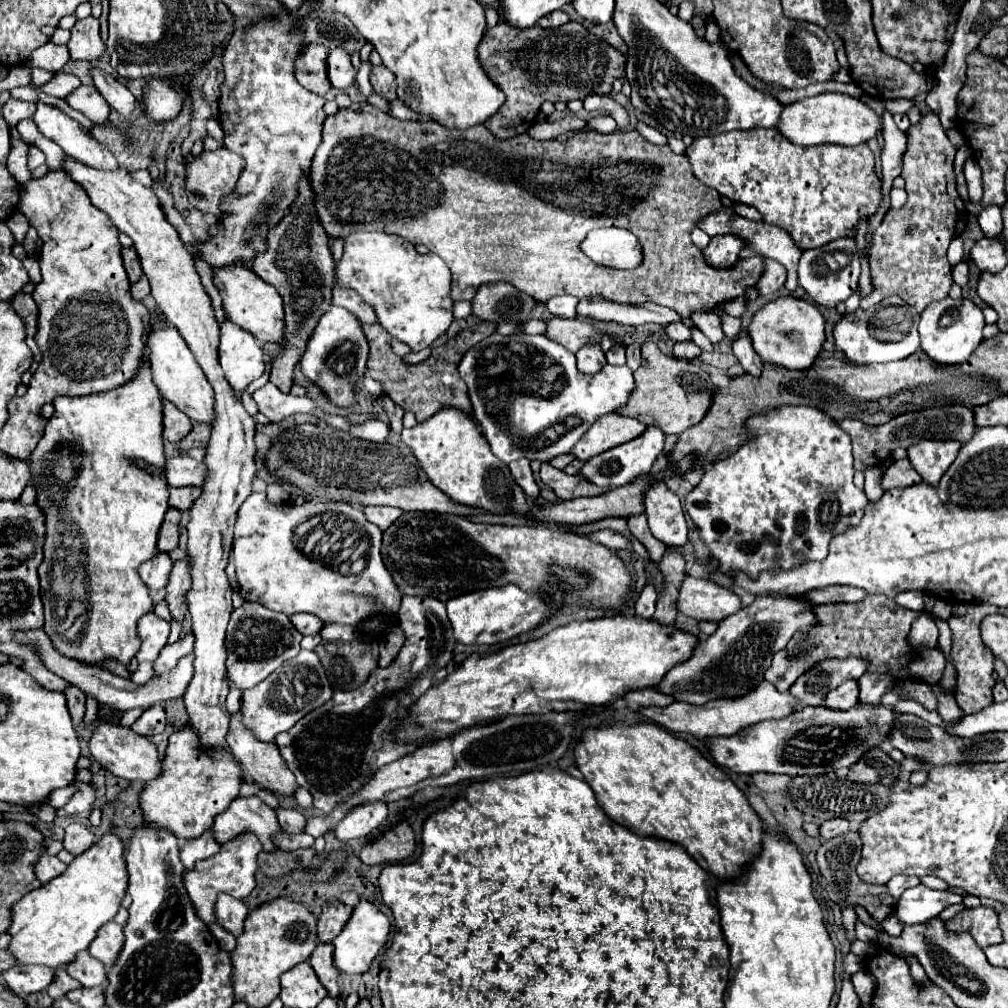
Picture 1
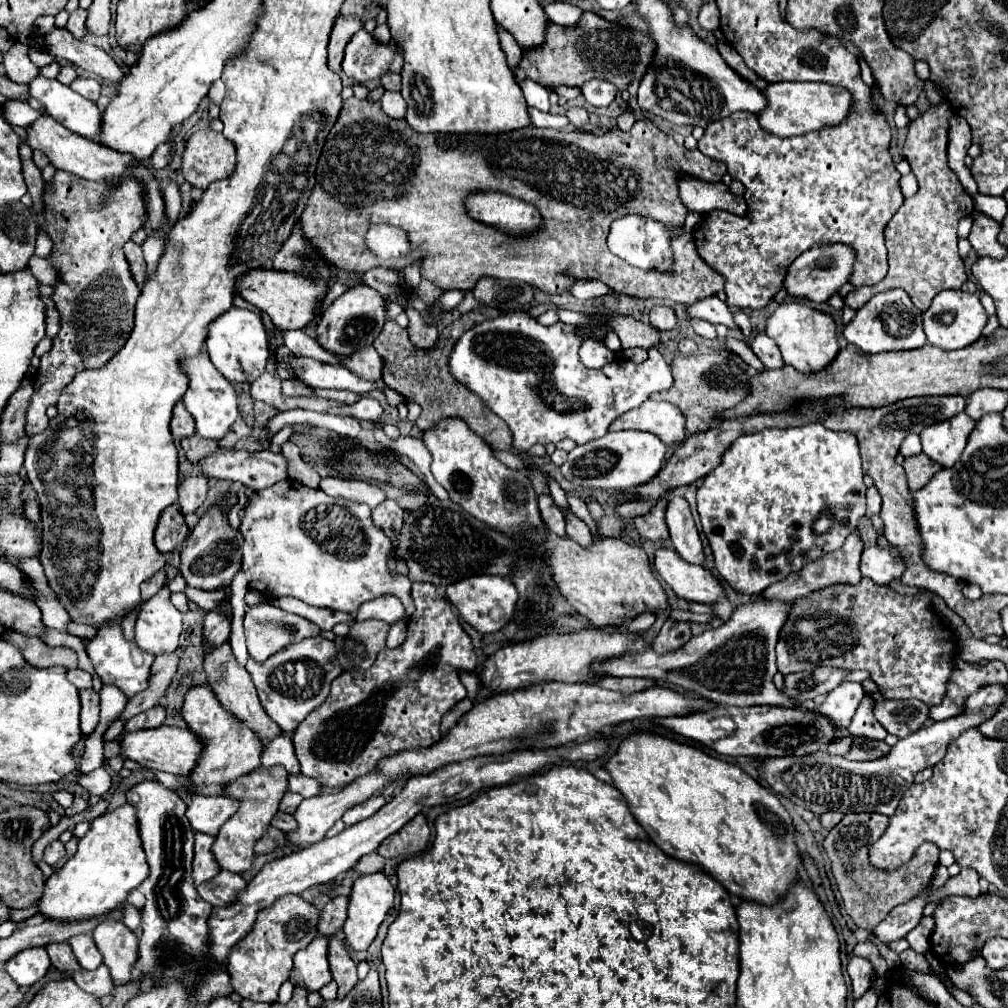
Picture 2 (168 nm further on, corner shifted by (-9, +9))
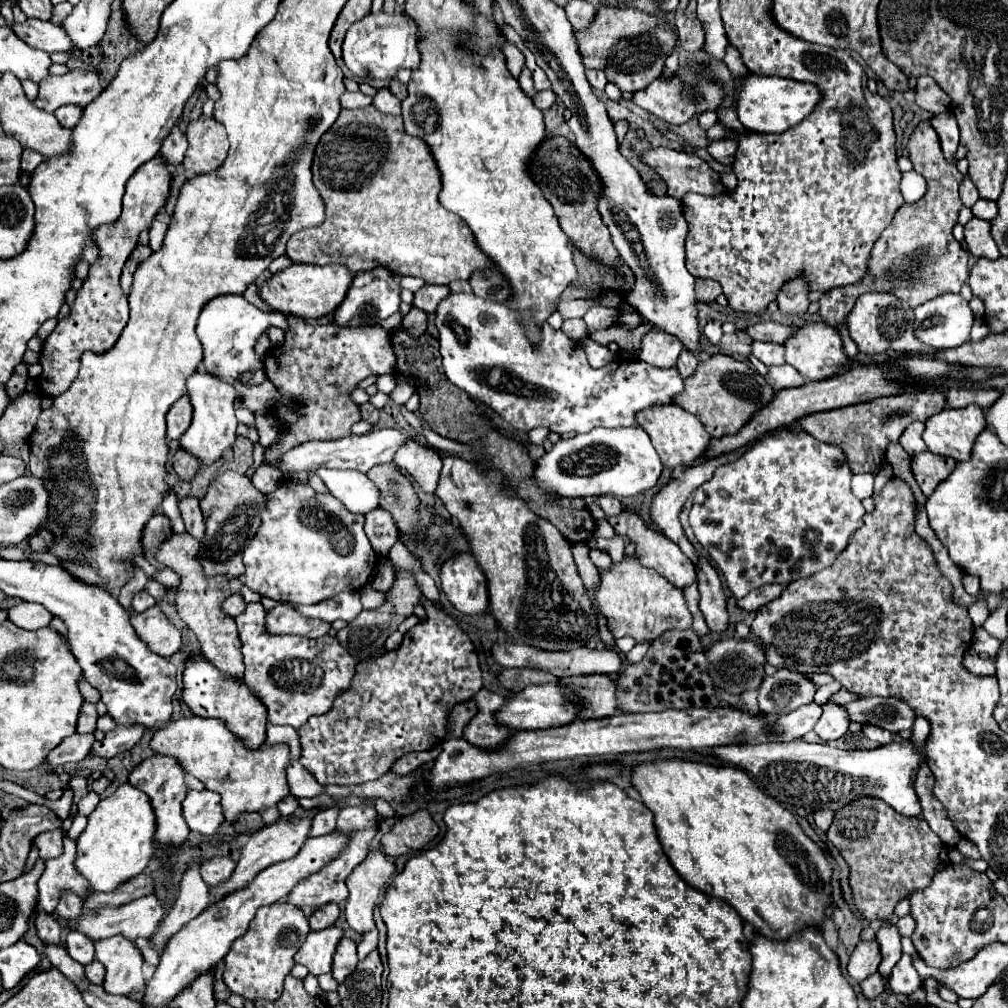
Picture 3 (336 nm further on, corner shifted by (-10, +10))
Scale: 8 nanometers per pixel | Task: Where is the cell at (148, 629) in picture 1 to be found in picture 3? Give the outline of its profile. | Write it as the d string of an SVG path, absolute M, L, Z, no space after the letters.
M158 605L142 611L142 613L132 613L130 623L138 637L148 645L148 649L156 655L170 657L176 651L180 651L182 641L180 641L180 631L170 623L170 619L162 613Z

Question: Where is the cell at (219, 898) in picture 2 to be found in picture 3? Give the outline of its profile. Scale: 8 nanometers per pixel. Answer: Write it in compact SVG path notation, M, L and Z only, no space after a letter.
M212 857L206 861L206 867L202 867L202 877L206 879L208 887L216 887L230 879L234 869L236 863L230 857Z

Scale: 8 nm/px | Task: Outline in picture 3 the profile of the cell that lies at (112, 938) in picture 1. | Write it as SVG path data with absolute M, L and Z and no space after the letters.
M124 935L110 939L98 939L96 959L106 967L104 989L112 995L128 995L130 991L142 991L146 980L142 975L142 953L134 941Z

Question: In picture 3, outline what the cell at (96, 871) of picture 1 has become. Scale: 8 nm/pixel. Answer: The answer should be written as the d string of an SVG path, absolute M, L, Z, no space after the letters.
M124 783L114 795L102 799L98 807L88 815L88 825L78 841L78 853L74 859L76 871L86 879L88 893L108 893L122 887L124 881L144 873L152 861L152 837L154 837L154 811L146 793Z

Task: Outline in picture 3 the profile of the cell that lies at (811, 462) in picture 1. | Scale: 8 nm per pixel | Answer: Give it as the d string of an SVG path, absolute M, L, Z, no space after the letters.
M772 431L758 437L736 461L718 467L714 477L696 489L690 525L704 551L720 567L732 595L742 599L762 585L788 585L834 563L866 513L862 501L852 493L850 481L848 459L836 445L818 441L806 431Z

